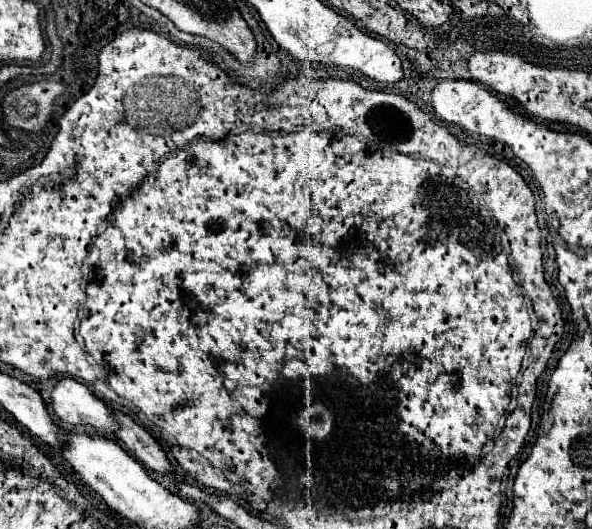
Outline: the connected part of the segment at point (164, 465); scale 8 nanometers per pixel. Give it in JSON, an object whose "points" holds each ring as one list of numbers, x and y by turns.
{"points":[[116,413,120,429,116,433,116,437,122,441,122,445,138,459,142,461,150,471,158,471,162,475,172,473,172,465,164,453,164,449,160,447,160,443,148,433,144,431,138,423,134,423,128,415]]}

